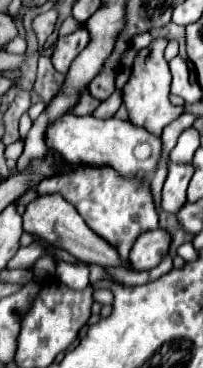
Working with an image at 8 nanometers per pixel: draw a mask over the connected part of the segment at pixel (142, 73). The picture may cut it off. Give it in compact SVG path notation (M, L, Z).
M157 39L147 49L139 51L137 57L135 57L135 63L133 63L131 79L123 87L123 95L125 95L123 101L125 101L125 107L129 111L129 121L137 127L147 129L149 133L155 133L157 137L161 135L165 125L169 125L171 121L175 121L179 115L185 113L185 107L173 107L171 101L169 101L171 73L169 73L169 65L163 57L165 47L167 47L167 41Z

